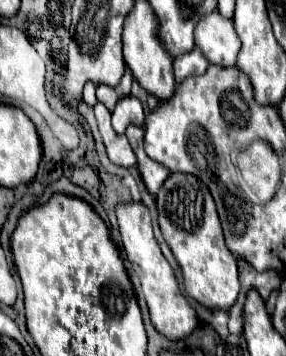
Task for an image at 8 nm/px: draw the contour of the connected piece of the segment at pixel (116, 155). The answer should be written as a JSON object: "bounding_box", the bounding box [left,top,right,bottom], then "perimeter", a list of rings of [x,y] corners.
{"bounding_box":[95,103,135,167],"perimeter":[[[101,103],[95,105],[95,117],[97,117],[99,131],[101,131],[101,137],[105,141],[105,147],[107,147],[107,153],[109,153],[111,161],[117,163],[117,165],[121,165],[121,167],[133,167],[135,165],[135,153],[129,147],[127,137],[119,135],[113,129],[113,125],[111,125],[111,113]]]}

